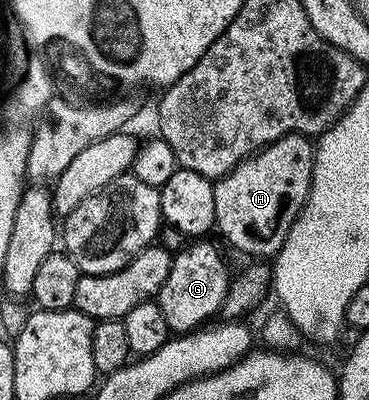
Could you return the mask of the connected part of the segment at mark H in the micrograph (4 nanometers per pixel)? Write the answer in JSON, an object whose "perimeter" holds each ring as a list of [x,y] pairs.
{"perimeter":[[[288,134],[216,179],[216,233],[221,233],[235,249],[250,254],[250,259],[269,260],[277,255],[309,195],[314,153],[314,143],[306,135]]]}

